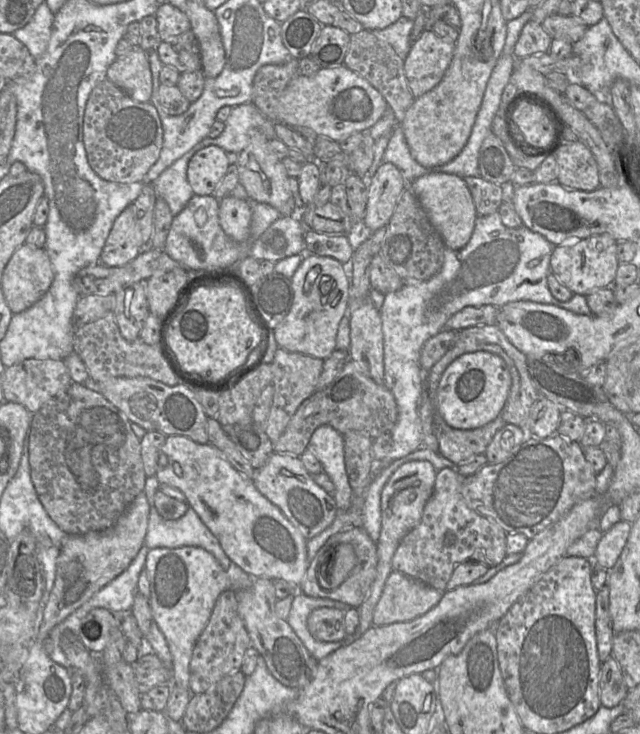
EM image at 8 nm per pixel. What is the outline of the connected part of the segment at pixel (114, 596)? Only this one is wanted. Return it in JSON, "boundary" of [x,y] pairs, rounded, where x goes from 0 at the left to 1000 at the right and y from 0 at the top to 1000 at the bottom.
{"boundary":[[[223,743],[197,777],[194,777],[188,783],[170,793],[166,798],[163,798],[158,804],[147,809],[136,820],[133,820],[120,831],[111,835],[102,845],[98,845],[80,858],[77,868],[83,873],[84,884],[81,891],[78,892],[78,896],[84,902],[109,913],[111,920],[114,910],[111,909],[108,899],[94,881],[95,864],[102,858],[109,858],[116,864],[120,864],[123,866],[123,856],[128,843],[147,828],[164,828],[177,835],[205,834],[211,809],[216,807],[216,789],[220,778],[227,774],[228,759],[233,749],[234,748]]]}

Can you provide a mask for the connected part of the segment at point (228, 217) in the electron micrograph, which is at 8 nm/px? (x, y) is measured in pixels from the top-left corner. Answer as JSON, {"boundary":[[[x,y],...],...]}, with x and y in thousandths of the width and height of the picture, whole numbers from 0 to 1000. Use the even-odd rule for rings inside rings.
{"boundary":[[[355,266],[342,274],[342,304],[352,319],[367,330],[388,327],[394,289],[383,272]]]}

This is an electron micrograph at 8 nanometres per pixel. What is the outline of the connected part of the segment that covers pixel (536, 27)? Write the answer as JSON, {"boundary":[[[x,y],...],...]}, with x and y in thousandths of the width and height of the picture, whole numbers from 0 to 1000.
{"boundary":[[[828,27],[819,34],[813,45],[802,75],[805,80],[816,80],[830,75],[855,72],[863,53],[845,31]]]}

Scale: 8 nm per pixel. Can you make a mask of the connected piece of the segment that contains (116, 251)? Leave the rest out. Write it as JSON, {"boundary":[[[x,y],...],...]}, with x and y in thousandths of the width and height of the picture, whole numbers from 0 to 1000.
{"boundary":[[[205,278],[178,301],[155,357],[169,364],[192,362],[214,350],[223,332],[209,282]]]}

